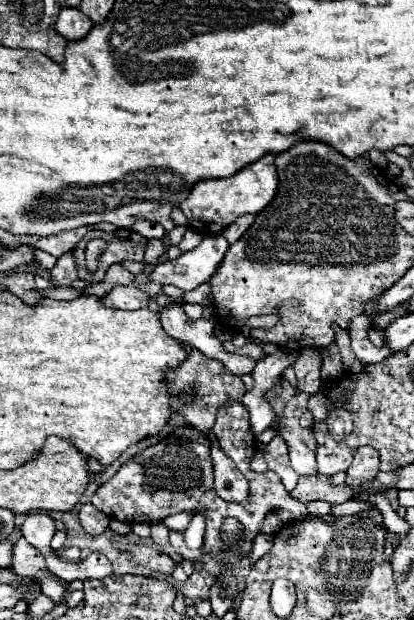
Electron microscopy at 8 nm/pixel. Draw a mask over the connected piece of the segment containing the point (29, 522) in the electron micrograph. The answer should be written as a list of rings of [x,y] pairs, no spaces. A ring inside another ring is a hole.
[[[29,514],[21,526],[23,536],[27,538],[27,542],[31,546],[35,546],[41,552],[49,552],[49,542],[55,536],[57,528],[55,528],[55,520],[51,520],[51,516],[47,514]]]

